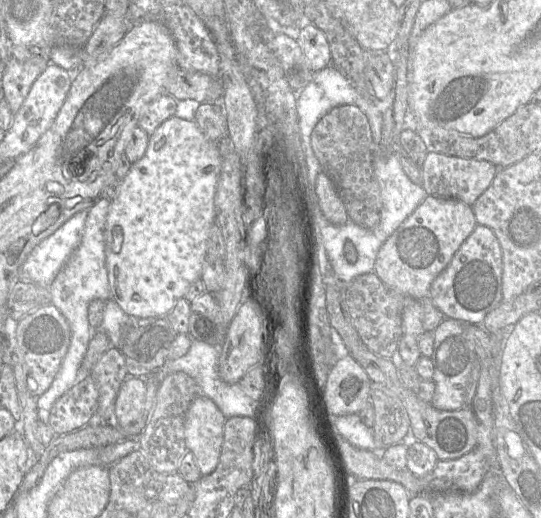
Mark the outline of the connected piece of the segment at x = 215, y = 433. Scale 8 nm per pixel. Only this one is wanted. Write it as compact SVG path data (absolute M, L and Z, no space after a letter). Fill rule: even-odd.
M202 394L193 399L186 412L186 447L193 453L202 476L211 474L217 467L225 420L217 405Z

